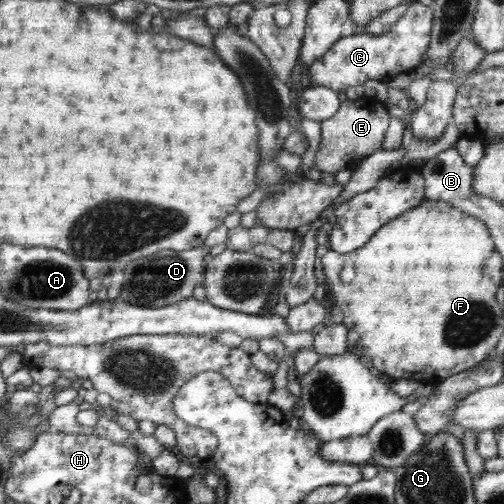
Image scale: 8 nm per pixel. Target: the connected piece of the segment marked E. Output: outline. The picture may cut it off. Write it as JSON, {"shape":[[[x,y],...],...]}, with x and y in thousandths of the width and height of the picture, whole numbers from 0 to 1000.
{"shape":[[[726,187],[708,198],[679,202],[671,222],[637,238],[637,280],[625,306],[627,333],[635,341],[651,341],[661,349],[679,335],[698,333],[714,313],[742,306],[758,294],[766,260],[772,252],[774,228],[770,208]]]}

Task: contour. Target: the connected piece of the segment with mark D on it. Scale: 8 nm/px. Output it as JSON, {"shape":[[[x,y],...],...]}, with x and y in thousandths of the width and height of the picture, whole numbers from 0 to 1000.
{"shape":[[[405,486],[367,498],[313,498],[304,506],[282,510],[248,524],[248,552],[234,591],[238,597],[290,611],[321,611],[369,591],[385,591],[381,583],[389,563],[403,563],[407,554],[405,508],[417,492]]]}

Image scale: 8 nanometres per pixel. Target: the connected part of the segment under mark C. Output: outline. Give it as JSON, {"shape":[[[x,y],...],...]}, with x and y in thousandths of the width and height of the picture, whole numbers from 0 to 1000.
{"shape":[[[825,2],[810,8],[806,26],[774,52],[770,63],[756,69],[722,65],[675,73],[651,103],[613,131],[609,161],[647,171],[671,185],[694,171],[720,169],[726,159],[770,161],[786,149],[815,145],[829,135],[837,111],[849,99],[857,40],[855,14]]]}

